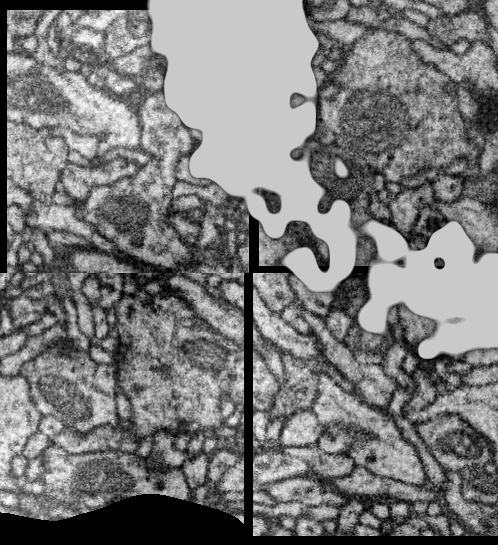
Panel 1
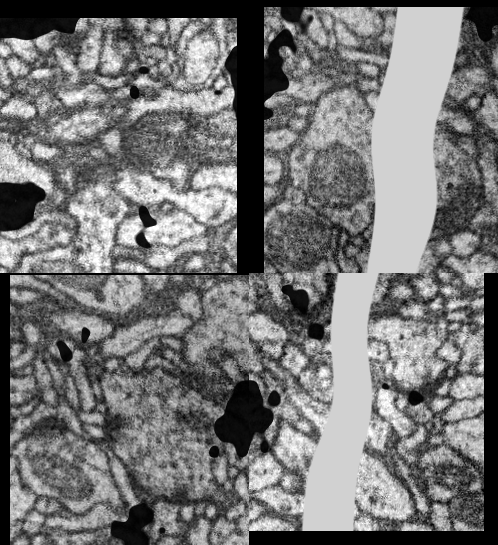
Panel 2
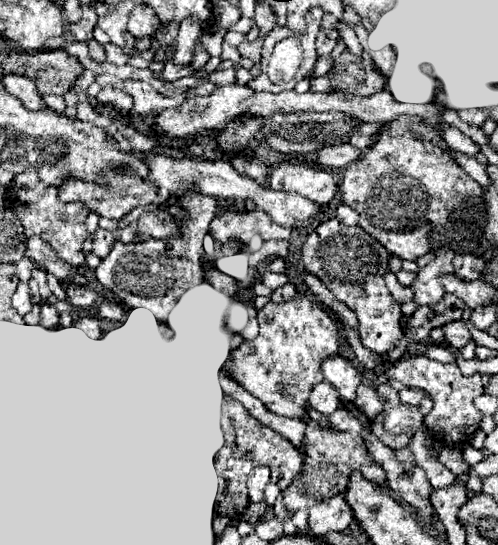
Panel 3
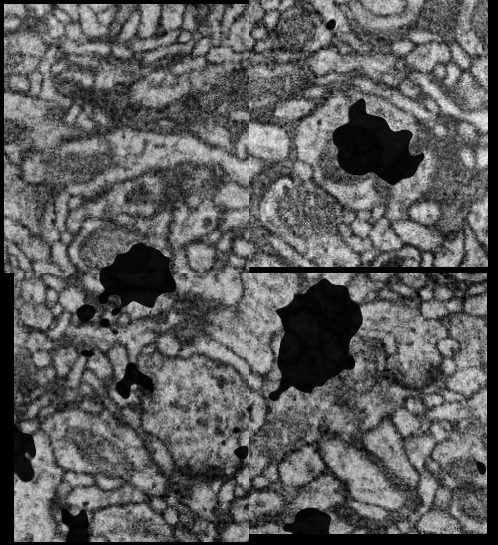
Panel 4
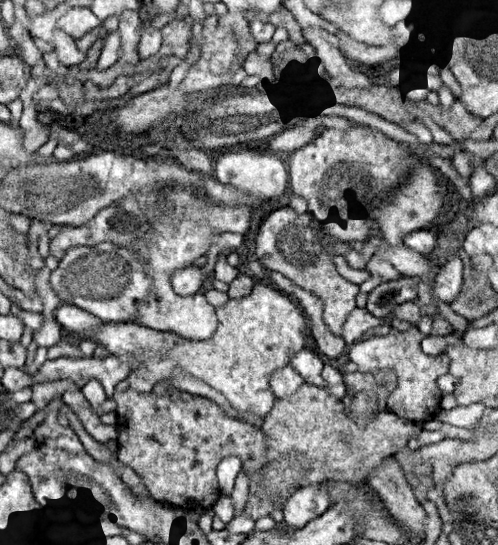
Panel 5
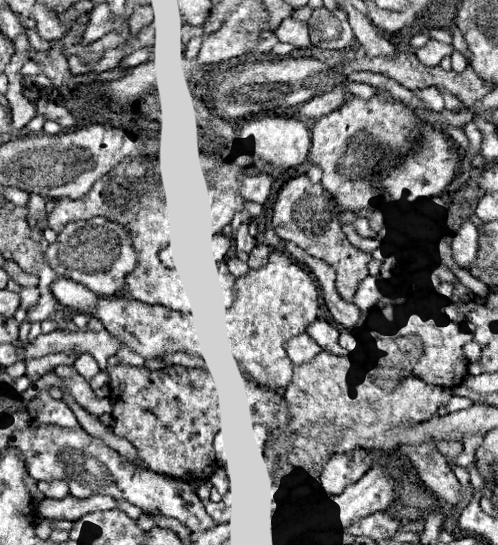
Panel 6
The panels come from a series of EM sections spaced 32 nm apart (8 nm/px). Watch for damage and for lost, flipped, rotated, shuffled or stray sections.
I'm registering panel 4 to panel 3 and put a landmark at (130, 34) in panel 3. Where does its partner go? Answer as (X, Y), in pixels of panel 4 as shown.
(90, 10)

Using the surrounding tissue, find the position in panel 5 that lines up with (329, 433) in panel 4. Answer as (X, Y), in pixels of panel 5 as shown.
(332, 470)

